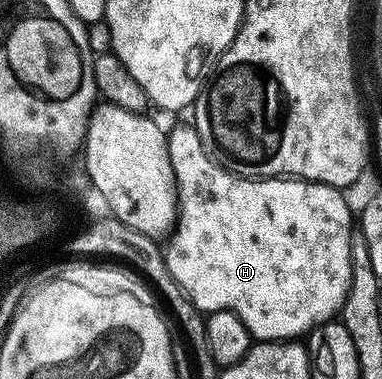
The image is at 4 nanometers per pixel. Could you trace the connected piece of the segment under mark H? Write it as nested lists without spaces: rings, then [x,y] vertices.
[[[183,148],[171,150],[173,162],[178,165],[178,203],[180,212],[175,231],[171,234],[168,249],[164,253],[164,262],[168,265],[170,275],[180,288],[184,290],[189,301],[205,314],[217,313],[219,309],[228,309],[242,323],[256,341],[286,341],[300,339],[312,332],[318,325],[331,321],[344,308],[344,300],[352,282],[352,238],[354,236],[354,213],[348,210],[344,197],[339,188],[334,185],[320,185],[317,181],[302,181],[299,179],[285,179],[283,177],[269,177],[267,179],[253,179],[251,177],[237,177],[227,169],[217,167],[211,160],[184,161]]]

